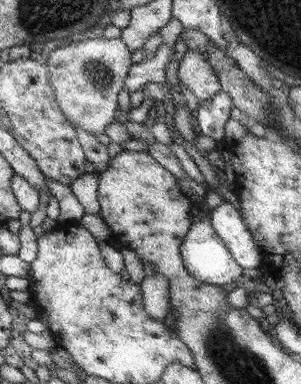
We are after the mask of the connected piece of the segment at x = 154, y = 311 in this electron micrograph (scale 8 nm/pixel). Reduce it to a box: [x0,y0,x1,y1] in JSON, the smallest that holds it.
[139,274,170,320]

